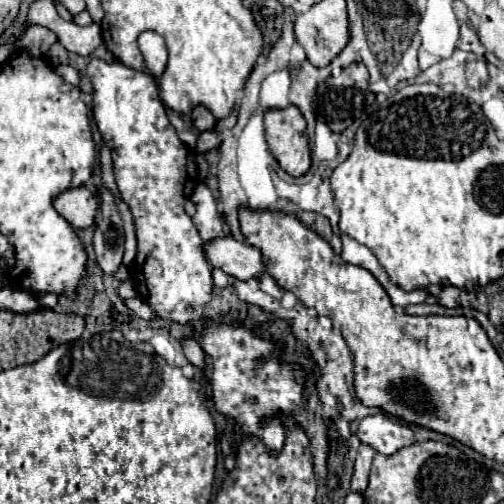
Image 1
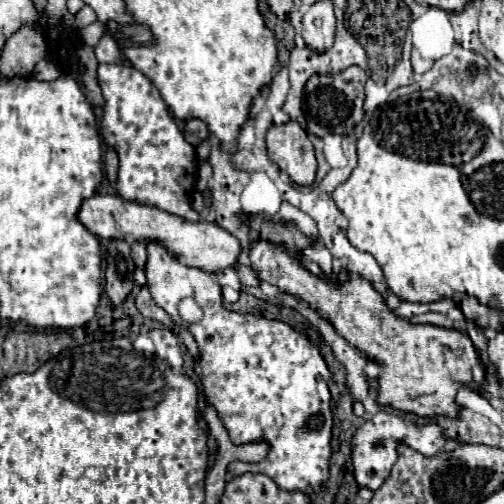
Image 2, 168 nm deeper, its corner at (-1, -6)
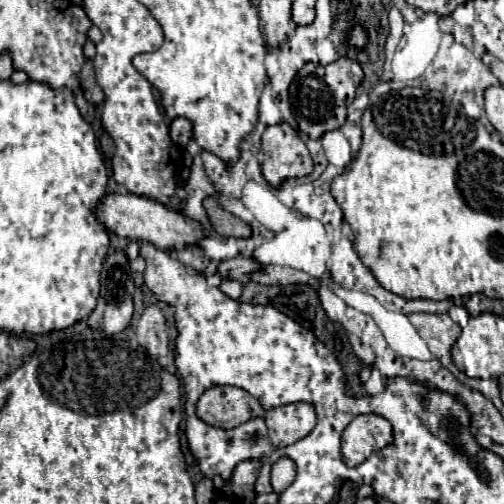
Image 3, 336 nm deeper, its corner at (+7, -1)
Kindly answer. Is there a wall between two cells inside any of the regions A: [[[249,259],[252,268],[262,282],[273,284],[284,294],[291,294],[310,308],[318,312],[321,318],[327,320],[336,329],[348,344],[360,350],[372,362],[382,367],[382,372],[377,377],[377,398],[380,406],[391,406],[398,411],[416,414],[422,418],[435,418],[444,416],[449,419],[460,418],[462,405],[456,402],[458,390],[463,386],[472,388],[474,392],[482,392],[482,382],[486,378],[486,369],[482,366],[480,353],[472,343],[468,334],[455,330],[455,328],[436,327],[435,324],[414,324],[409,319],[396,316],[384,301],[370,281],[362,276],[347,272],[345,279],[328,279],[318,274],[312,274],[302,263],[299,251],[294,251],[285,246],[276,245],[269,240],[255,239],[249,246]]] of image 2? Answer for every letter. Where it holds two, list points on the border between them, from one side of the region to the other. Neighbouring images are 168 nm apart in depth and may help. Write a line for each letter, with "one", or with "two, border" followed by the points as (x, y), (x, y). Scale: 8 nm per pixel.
A: one

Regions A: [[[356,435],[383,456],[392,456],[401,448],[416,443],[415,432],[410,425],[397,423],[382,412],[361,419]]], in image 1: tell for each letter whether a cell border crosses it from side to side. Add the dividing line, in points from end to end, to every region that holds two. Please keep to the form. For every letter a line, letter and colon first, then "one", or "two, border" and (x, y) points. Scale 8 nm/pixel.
A: one

